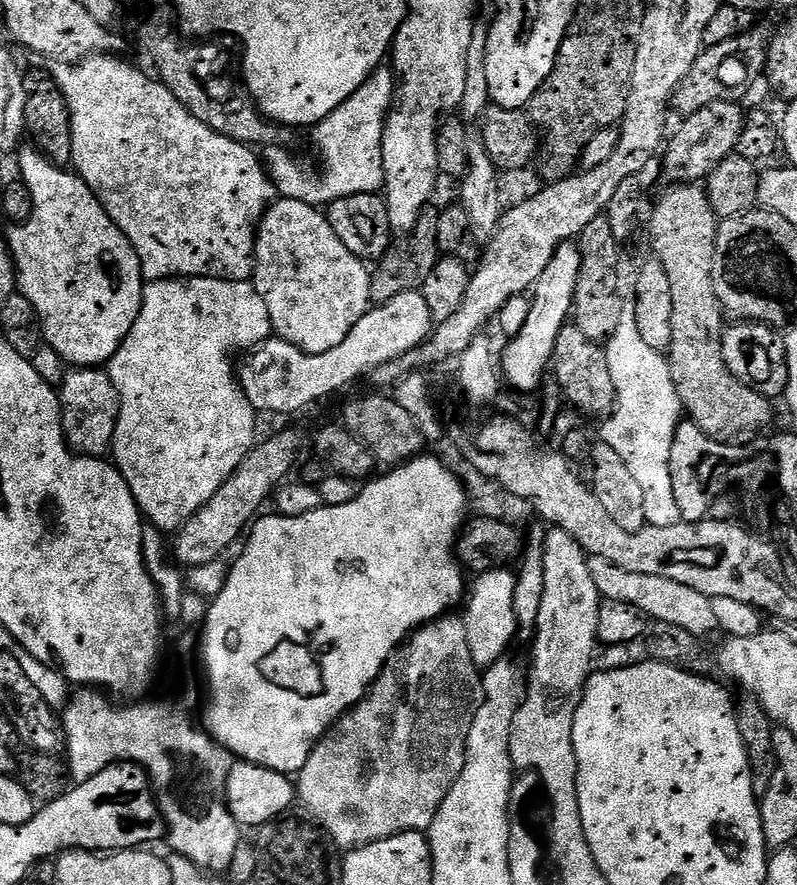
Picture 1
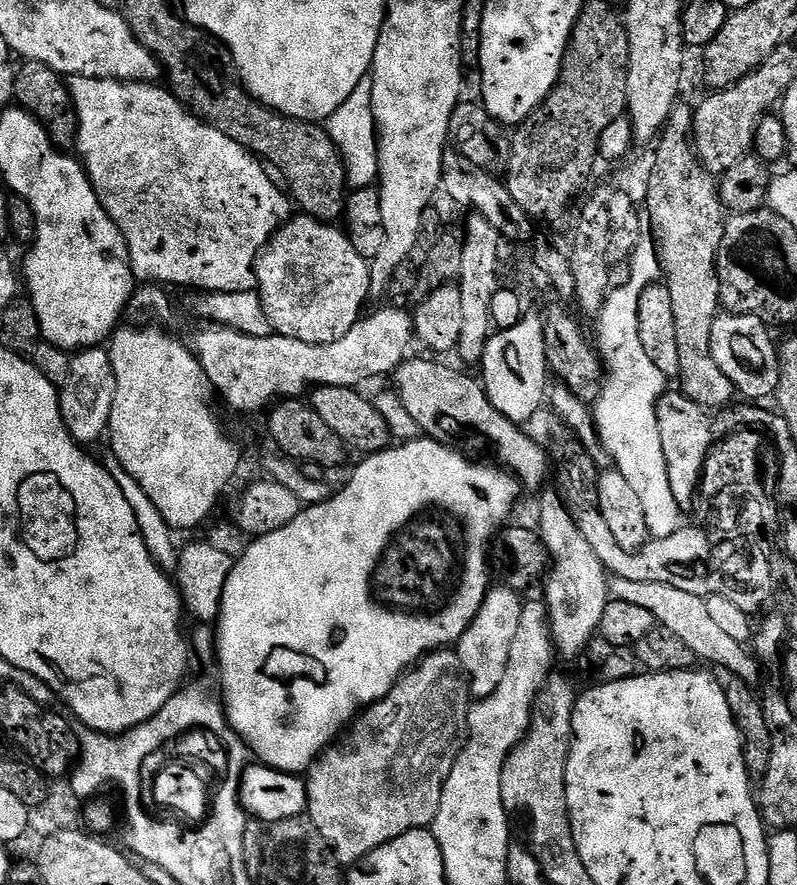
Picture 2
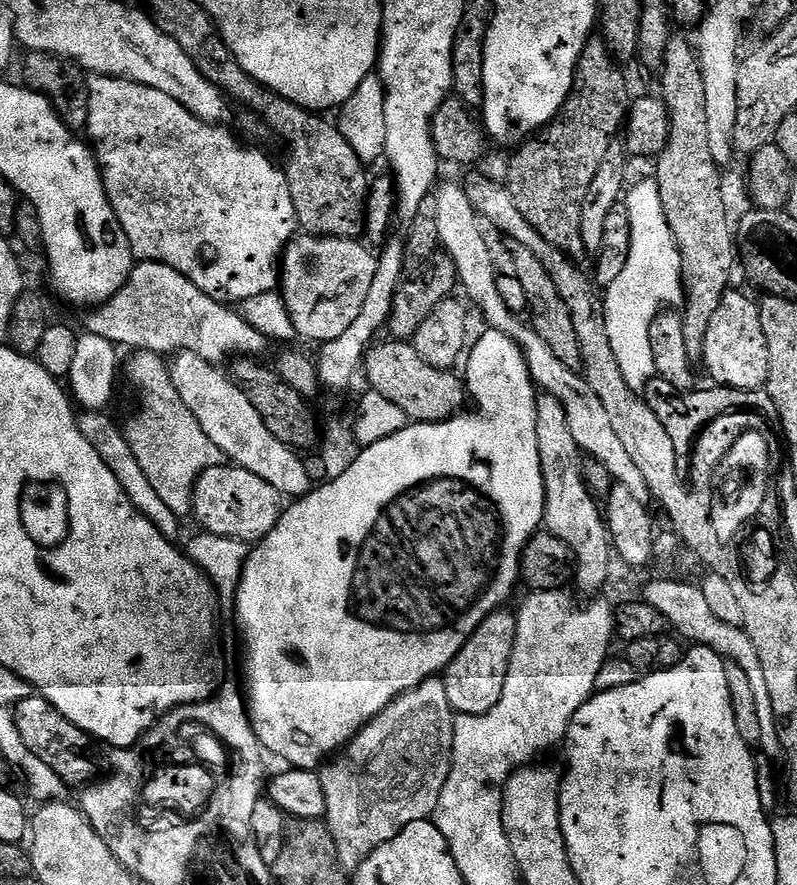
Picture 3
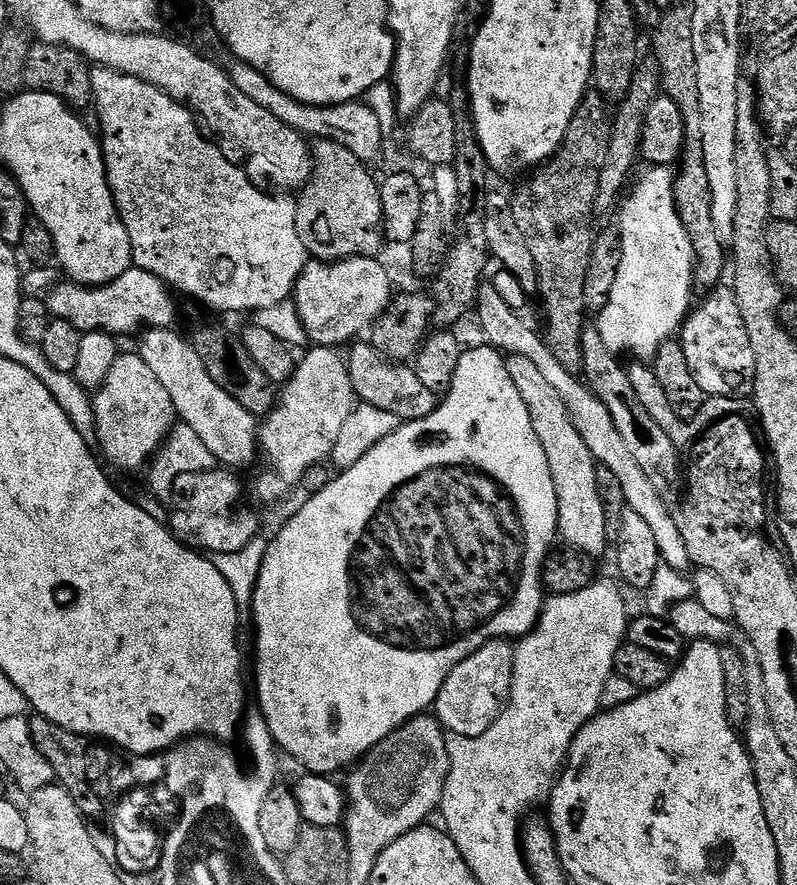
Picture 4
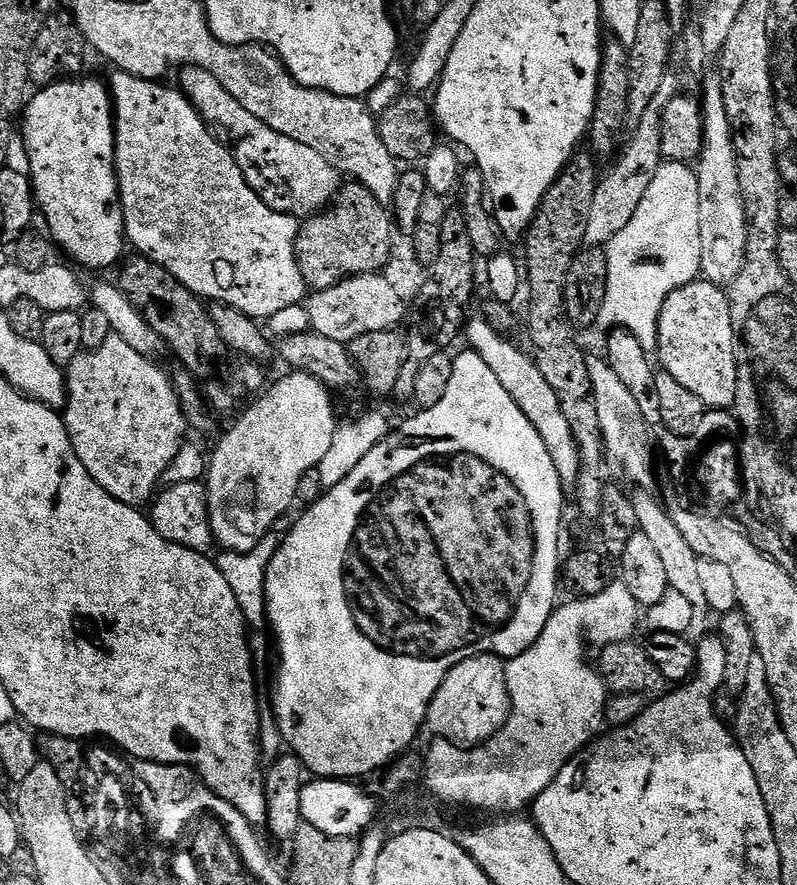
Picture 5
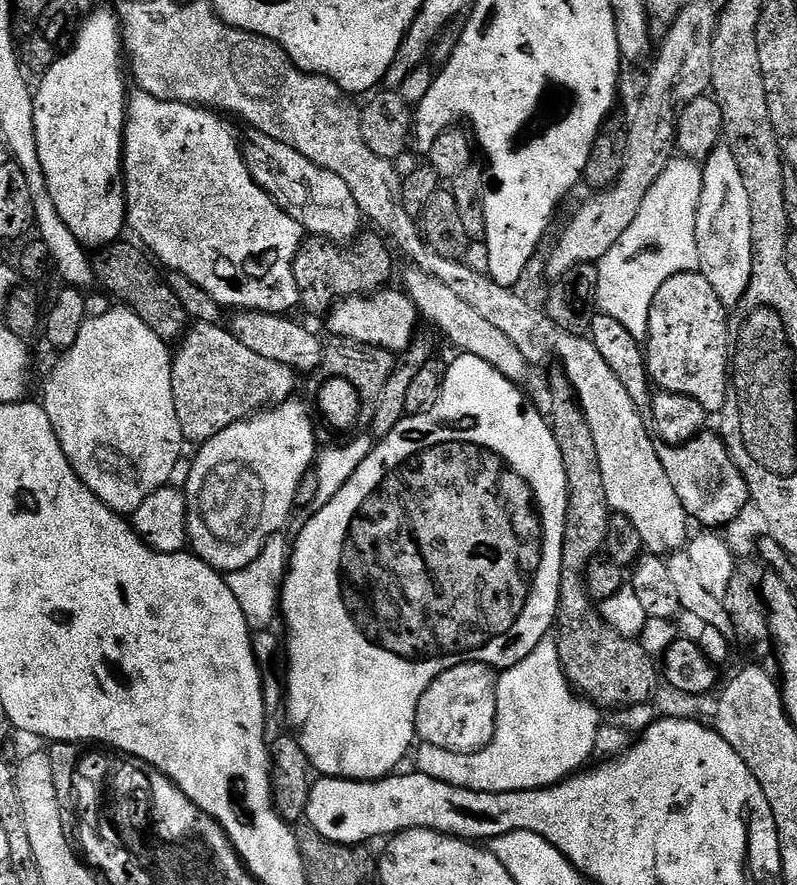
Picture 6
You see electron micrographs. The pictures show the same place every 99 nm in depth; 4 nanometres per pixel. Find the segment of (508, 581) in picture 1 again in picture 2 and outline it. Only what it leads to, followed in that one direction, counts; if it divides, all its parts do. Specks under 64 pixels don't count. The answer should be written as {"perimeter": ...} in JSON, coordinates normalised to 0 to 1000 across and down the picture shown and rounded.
{"perimeter":[[[636,662],[616,663],[602,686],[602,693],[590,703],[585,716],[575,725],[577,747],[587,763],[593,788],[606,789],[620,784],[635,766],[635,753],[640,748],[640,730],[650,716],[650,703],[655,699],[659,679],[654,670]]]}

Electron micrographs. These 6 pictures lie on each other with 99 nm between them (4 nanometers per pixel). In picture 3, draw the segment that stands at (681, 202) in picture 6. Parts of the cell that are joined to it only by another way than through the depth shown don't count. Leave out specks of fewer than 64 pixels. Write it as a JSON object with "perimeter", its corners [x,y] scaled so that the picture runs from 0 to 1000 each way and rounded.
{"perimeter":[[[822,202],[803,203],[790,212],[785,217],[790,287],[783,294],[780,310],[762,322],[755,338],[760,377],[770,394],[770,405],[775,405],[780,427],[785,427],[792,438],[807,441],[823,425],[821,399],[816,395],[816,368],[829,353],[857,340],[858,318],[853,314],[853,284],[836,251]]]}

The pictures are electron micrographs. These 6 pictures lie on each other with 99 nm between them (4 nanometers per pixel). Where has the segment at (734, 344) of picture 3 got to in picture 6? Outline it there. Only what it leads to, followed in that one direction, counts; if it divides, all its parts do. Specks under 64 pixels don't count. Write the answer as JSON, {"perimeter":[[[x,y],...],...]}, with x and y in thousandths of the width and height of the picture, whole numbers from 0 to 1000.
{"perimeter":[[[877,305],[831,319],[813,356],[813,426],[829,443],[861,445],[890,468],[908,462],[916,442],[916,353]]]}

